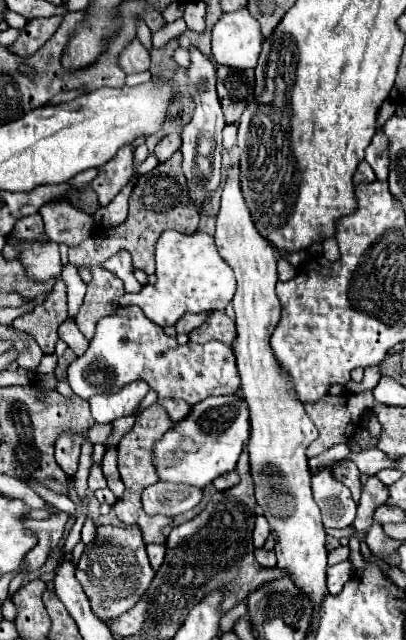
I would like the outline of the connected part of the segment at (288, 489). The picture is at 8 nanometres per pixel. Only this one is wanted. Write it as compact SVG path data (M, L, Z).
M231 166L227 172L227 184L221 194L221 210L217 214L215 244L221 258L231 266L237 278L237 292L231 300L239 320L233 352L237 356L241 392L245 394L251 412L251 438L247 450L255 498L265 510L263 514L273 516L267 518L267 522L277 542L277 564L291 570L287 576L313 600L313 606L317 608L327 594L327 534L321 522L319 506L311 496L311 470L305 456L305 448L317 438L317 428L293 392L291 378L281 374L281 366L269 346L269 338L281 318L281 306L275 294L277 254L273 246L267 244L267 240L257 232L257 228L253 228L253 220L241 196L237 166Z

